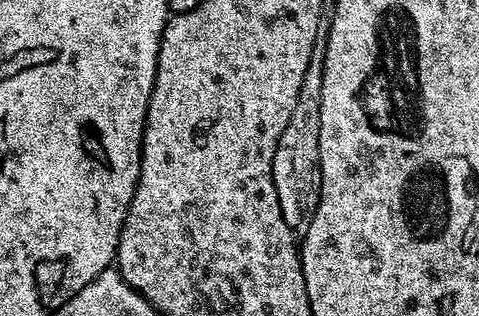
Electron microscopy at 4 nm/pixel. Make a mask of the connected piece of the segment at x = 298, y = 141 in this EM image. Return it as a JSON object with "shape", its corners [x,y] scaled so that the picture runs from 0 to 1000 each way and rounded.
{"shape":[[[670,117],[653,142],[645,218],[637,218],[628,285],[620,294],[620,335],[603,370],[603,396],[595,396],[595,421],[587,421],[587,446],[578,446],[578,484],[570,484],[570,585],[578,598],[578,636],[587,649],[587,687],[595,687],[595,712],[603,712],[603,725],[620,750],[641,734],[653,699],[653,674],[662,674],[662,649],[670,636],[670,282],[681,165],[683,130]]]}

